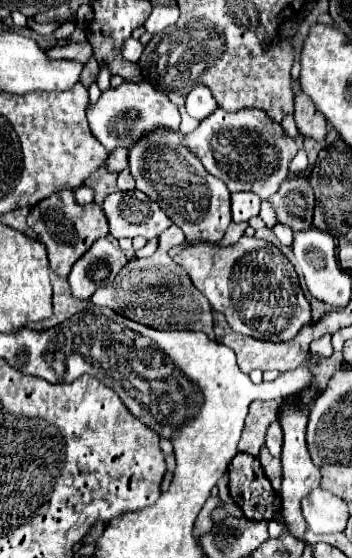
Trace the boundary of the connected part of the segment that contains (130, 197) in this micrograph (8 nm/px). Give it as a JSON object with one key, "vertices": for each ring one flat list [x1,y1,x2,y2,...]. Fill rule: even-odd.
{"vertices":[[139,190,115,192,107,196,103,202,103,210,109,220,111,236,117,240,135,236,151,240,173,224,157,206,157,202,149,200,149,196]]}

